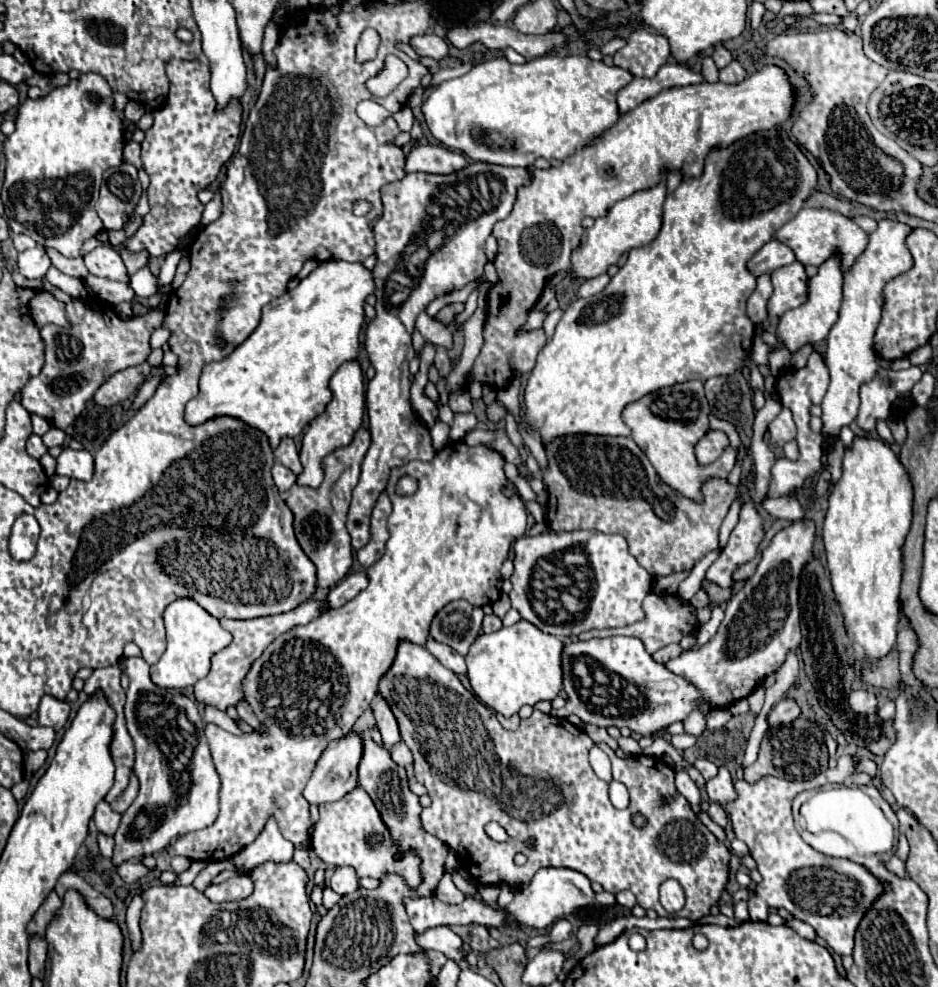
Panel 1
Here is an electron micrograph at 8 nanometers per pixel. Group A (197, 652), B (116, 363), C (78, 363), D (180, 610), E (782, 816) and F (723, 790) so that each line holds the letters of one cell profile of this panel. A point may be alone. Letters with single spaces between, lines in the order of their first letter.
A D
B C
E
F

